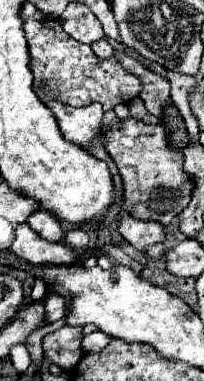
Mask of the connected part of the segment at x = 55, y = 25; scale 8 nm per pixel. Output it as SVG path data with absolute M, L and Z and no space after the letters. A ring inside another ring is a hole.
M27 18L25 20L25 38L29 44L29 54L31 54L31 70L35 74L33 90L35 94L47 96L47 98L59 98L59 102L69 104L69 106L83 106L89 102L99 102L103 110L111 110L119 104L127 104L133 98L139 96L143 84L139 76L127 72L121 62L111 56L111 58L99 58L91 50L91 46L77 42L71 38L59 20L53 18Z

